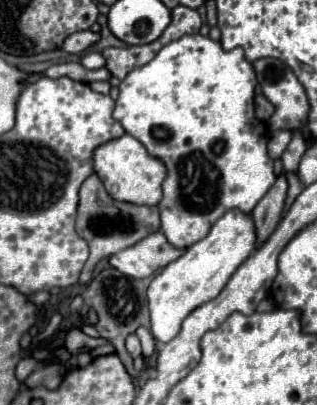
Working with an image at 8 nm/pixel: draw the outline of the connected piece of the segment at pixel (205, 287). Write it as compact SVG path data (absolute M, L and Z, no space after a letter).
M239 209L227 211L209 231L209 235L187 251L171 261L159 275L153 277L147 299L149 299L149 313L151 313L151 335L155 341L167 343L177 335L187 313L197 309L201 303L215 299L221 293L221 287L229 281L229 277L237 271L237 267L251 255L255 249L255 227L253 219Z

